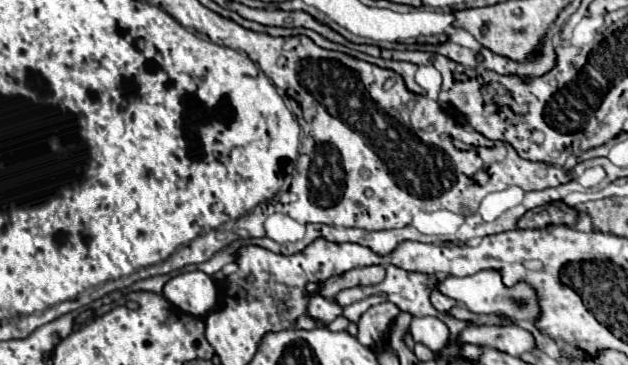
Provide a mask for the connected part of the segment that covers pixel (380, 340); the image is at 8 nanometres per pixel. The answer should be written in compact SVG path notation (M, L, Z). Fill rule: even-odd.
M390 301L370 307L358 321L358 341L370 349L386 347L390 327L398 313L398 307Z

